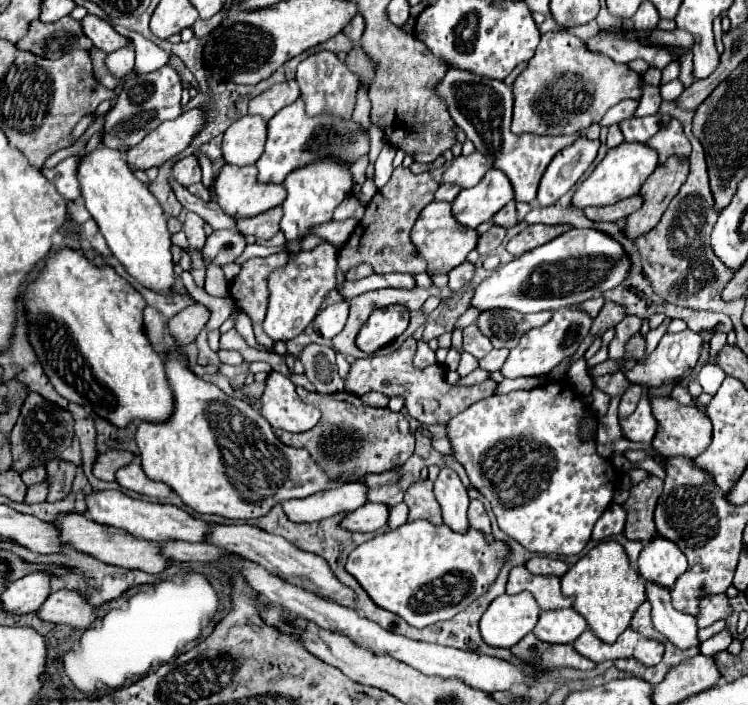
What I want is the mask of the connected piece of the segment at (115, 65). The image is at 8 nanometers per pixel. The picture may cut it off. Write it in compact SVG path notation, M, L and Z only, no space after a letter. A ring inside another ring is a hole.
M134 45L120 47L118 51L108 54L106 59L108 69L114 73L114 77L124 77L134 69Z

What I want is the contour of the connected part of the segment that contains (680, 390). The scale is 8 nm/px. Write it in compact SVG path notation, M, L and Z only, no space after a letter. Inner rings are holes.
M678 383L672 387L672 399L676 399L682 405L692 405L692 395L688 393L688 387L684 383Z

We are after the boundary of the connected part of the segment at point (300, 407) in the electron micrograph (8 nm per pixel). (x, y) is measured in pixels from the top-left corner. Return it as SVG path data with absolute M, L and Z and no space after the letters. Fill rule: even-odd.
M276 371L266 379L260 413L268 419L272 429L284 429L290 433L308 431L320 421L320 411L314 405L304 403L296 393L294 383Z

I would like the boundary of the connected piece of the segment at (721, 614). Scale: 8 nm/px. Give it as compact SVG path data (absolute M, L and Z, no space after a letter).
M708 595L708 599L700 601L700 615L696 619L698 619L698 627L704 629L720 619L728 619L730 615L732 615L732 607L726 595Z

